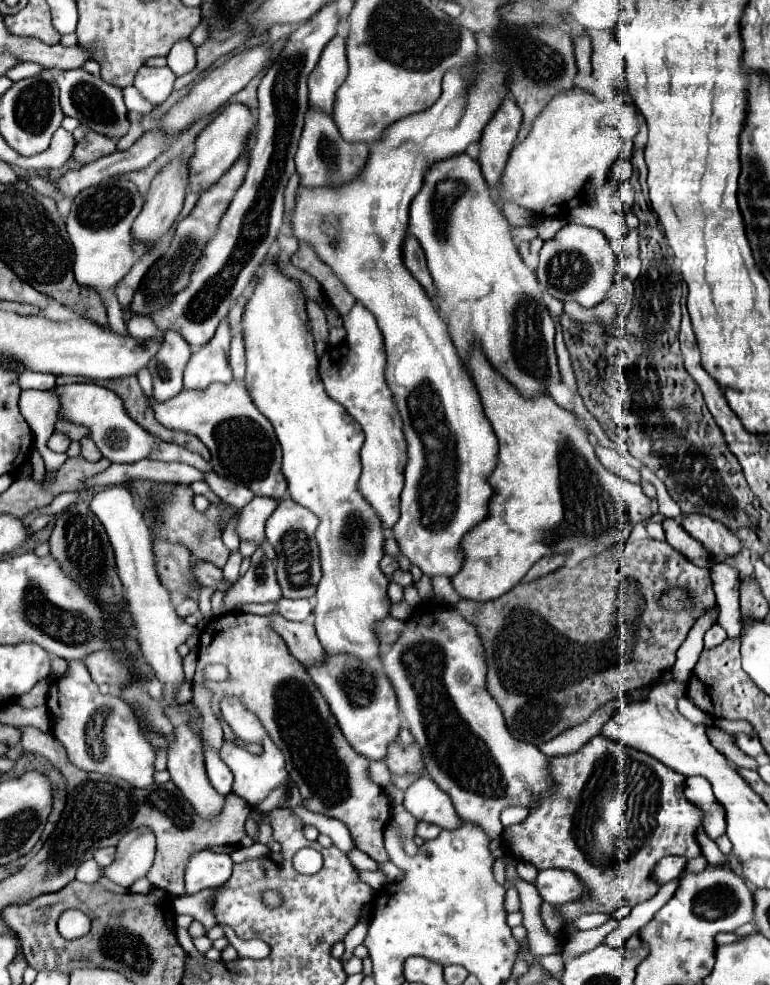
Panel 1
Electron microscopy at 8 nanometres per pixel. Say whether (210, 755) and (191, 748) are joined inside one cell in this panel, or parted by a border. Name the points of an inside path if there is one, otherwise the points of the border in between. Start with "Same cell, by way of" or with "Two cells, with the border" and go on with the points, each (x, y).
Two cells, with the border (204, 745), (204, 761), (209, 782), (211, 783), (211, 786), (220, 795), (223, 795), (224, 797)

